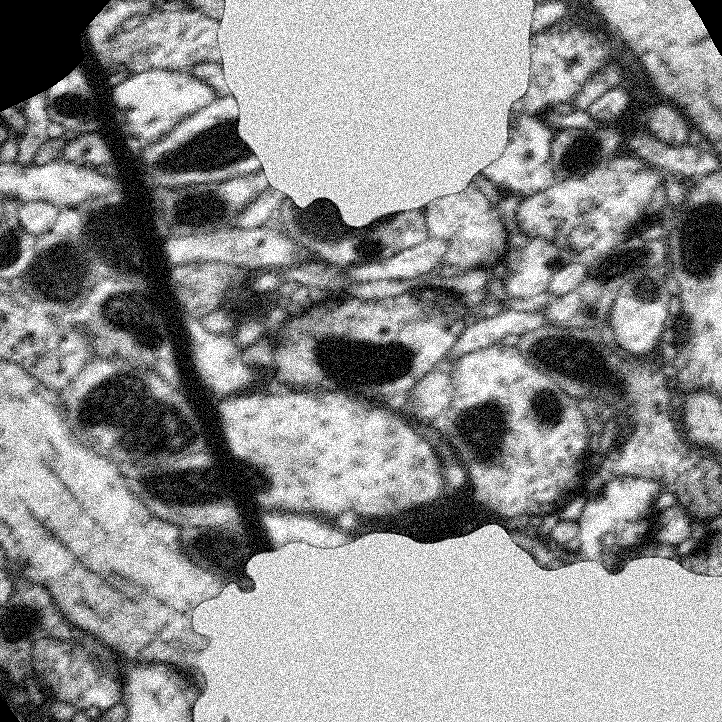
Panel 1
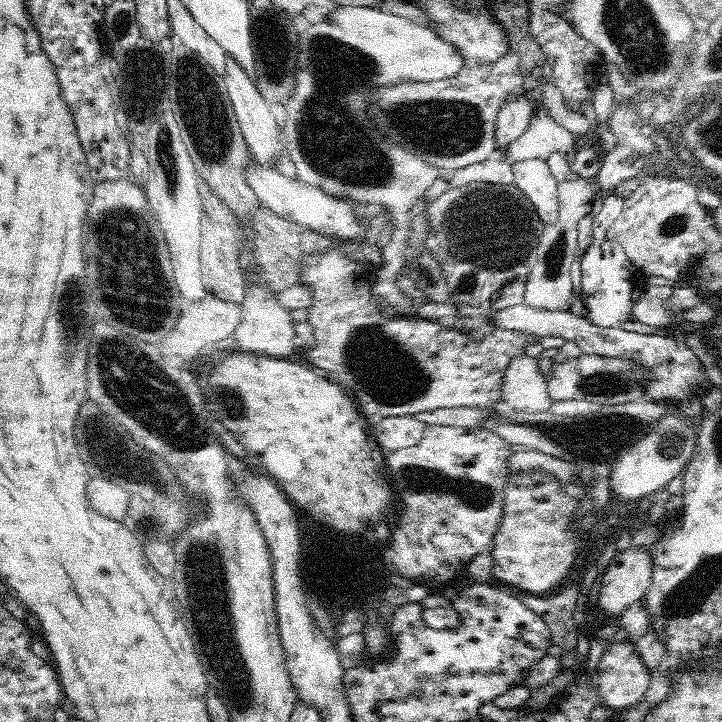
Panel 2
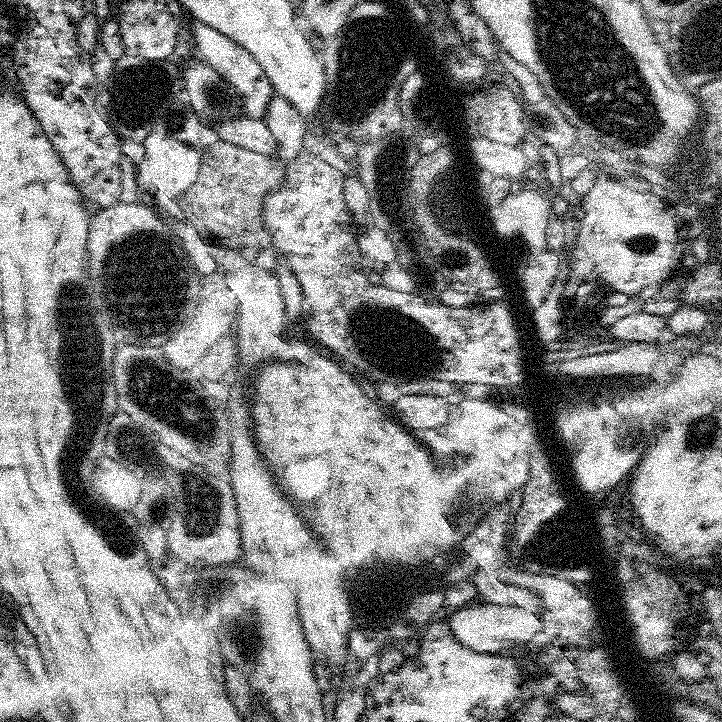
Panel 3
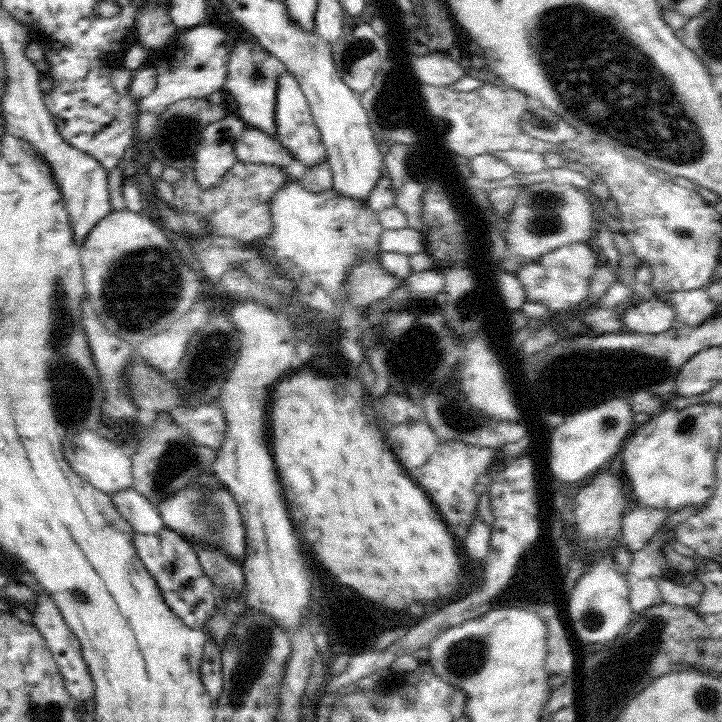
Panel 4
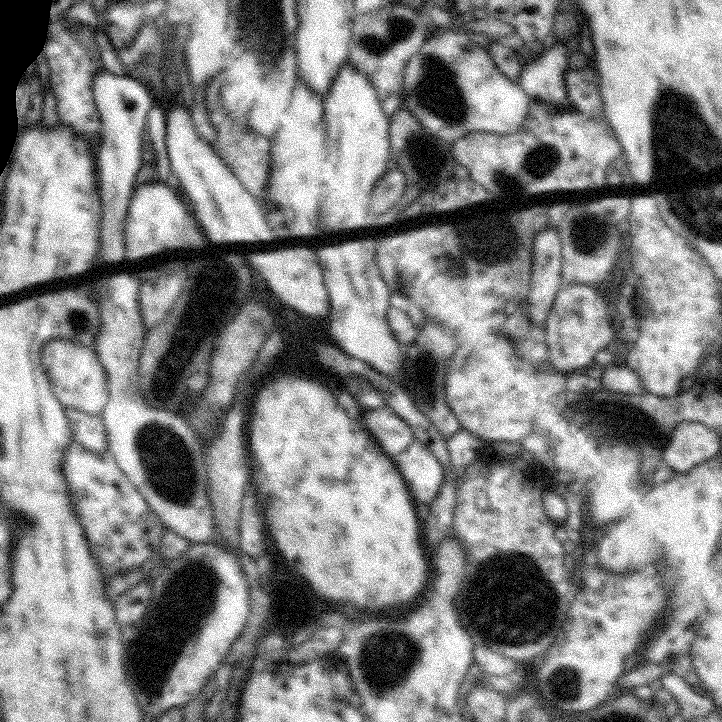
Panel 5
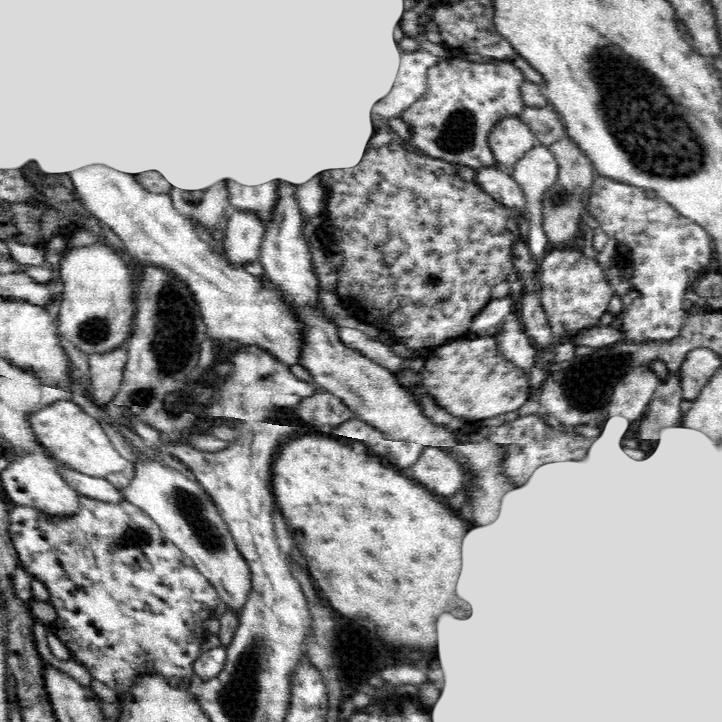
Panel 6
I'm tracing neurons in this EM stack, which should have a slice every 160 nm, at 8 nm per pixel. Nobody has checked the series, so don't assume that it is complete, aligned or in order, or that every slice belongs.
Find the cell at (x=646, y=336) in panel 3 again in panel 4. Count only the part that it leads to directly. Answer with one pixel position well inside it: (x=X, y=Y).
(x=652, y=317)

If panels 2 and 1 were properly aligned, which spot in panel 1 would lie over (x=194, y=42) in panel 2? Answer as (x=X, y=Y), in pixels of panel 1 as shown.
(x=96, y=201)

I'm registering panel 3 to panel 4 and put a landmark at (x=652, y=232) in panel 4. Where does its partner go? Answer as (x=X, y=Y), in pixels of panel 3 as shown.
(x=607, y=245)

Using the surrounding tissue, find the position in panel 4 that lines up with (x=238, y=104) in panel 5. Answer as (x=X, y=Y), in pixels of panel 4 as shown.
(x=208, y=141)

